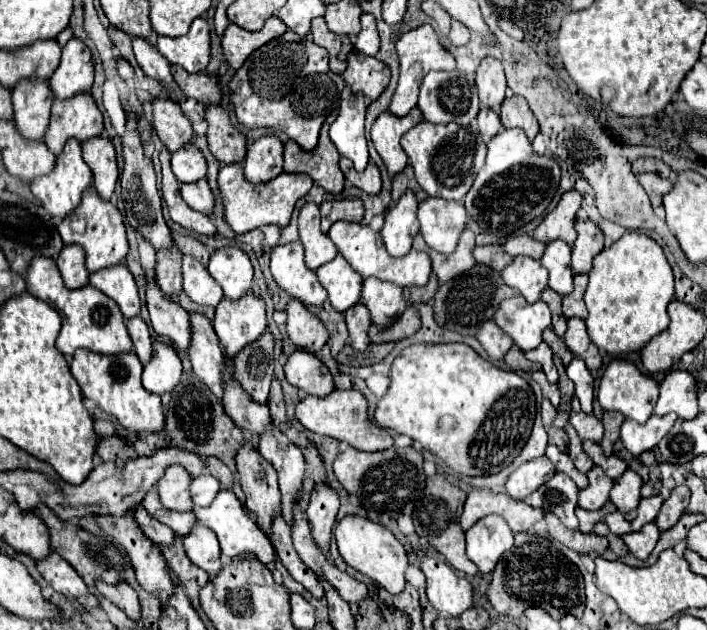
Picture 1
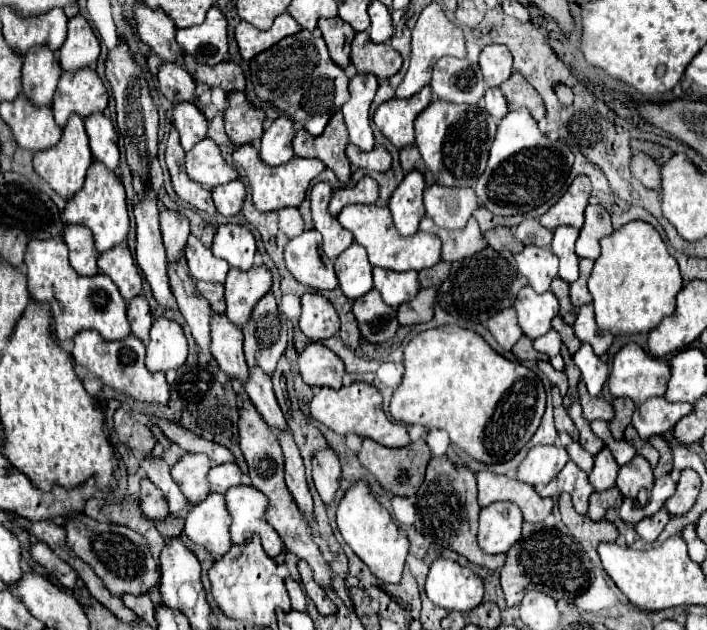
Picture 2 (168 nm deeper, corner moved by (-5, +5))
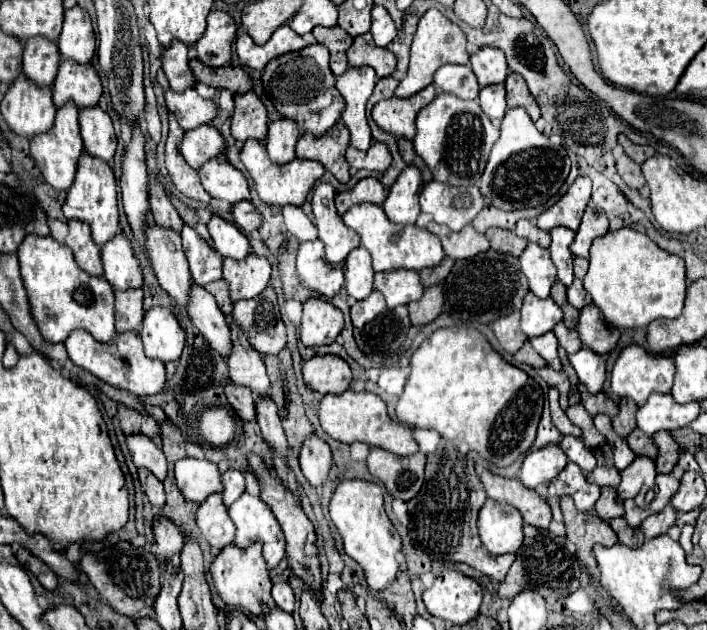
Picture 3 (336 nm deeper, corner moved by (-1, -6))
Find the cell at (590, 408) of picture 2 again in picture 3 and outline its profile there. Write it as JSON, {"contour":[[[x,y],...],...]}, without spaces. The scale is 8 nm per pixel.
{"contour":[[[581,386],[581,402],[585,404],[587,412],[591,416],[597,416],[597,414],[607,414],[607,416],[615,416],[619,412],[619,406],[615,400],[611,400],[605,392],[597,392],[597,396],[591,396],[587,392],[587,388]]]}

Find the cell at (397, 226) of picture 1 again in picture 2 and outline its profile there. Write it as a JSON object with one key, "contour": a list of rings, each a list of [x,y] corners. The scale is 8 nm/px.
{"contour":[[[411,171],[409,175],[405,175],[401,185],[393,191],[389,199],[389,211],[393,215],[395,229],[401,237],[415,235],[419,229],[419,221],[425,215],[423,189],[423,175],[419,171]]]}

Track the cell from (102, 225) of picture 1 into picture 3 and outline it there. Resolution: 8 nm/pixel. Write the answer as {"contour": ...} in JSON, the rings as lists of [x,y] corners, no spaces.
{"contour":[[[83,152],[77,164],[77,174],[67,190],[67,200],[63,204],[63,214],[67,220],[83,220],[91,226],[91,234],[95,244],[103,246],[119,232],[119,210],[117,210],[117,184],[113,170],[107,162]]]}

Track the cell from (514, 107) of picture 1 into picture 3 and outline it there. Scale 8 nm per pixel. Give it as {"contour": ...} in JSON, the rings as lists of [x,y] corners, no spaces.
{"contour":[[[509,74],[505,80],[505,88],[507,88],[507,106],[515,108],[521,106],[527,110],[527,114],[531,116],[531,120],[539,118],[539,106],[535,102],[535,98],[531,96],[525,80],[519,74]]]}

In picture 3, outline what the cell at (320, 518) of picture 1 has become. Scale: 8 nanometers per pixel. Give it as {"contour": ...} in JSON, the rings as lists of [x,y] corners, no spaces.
{"contour":[[[313,432],[301,446],[299,464],[301,464],[301,470],[303,470],[305,478],[309,480],[309,484],[315,488],[321,488],[323,482],[327,480],[327,474],[331,468],[329,444]]]}

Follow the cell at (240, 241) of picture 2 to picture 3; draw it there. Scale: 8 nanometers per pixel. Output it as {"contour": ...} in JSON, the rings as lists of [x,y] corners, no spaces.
{"contour":[[[211,216],[209,224],[209,234],[213,238],[213,246],[215,250],[223,256],[223,258],[235,258],[235,260],[243,260],[247,256],[247,252],[251,252],[249,240],[247,236],[231,222],[223,220],[221,216]]]}

